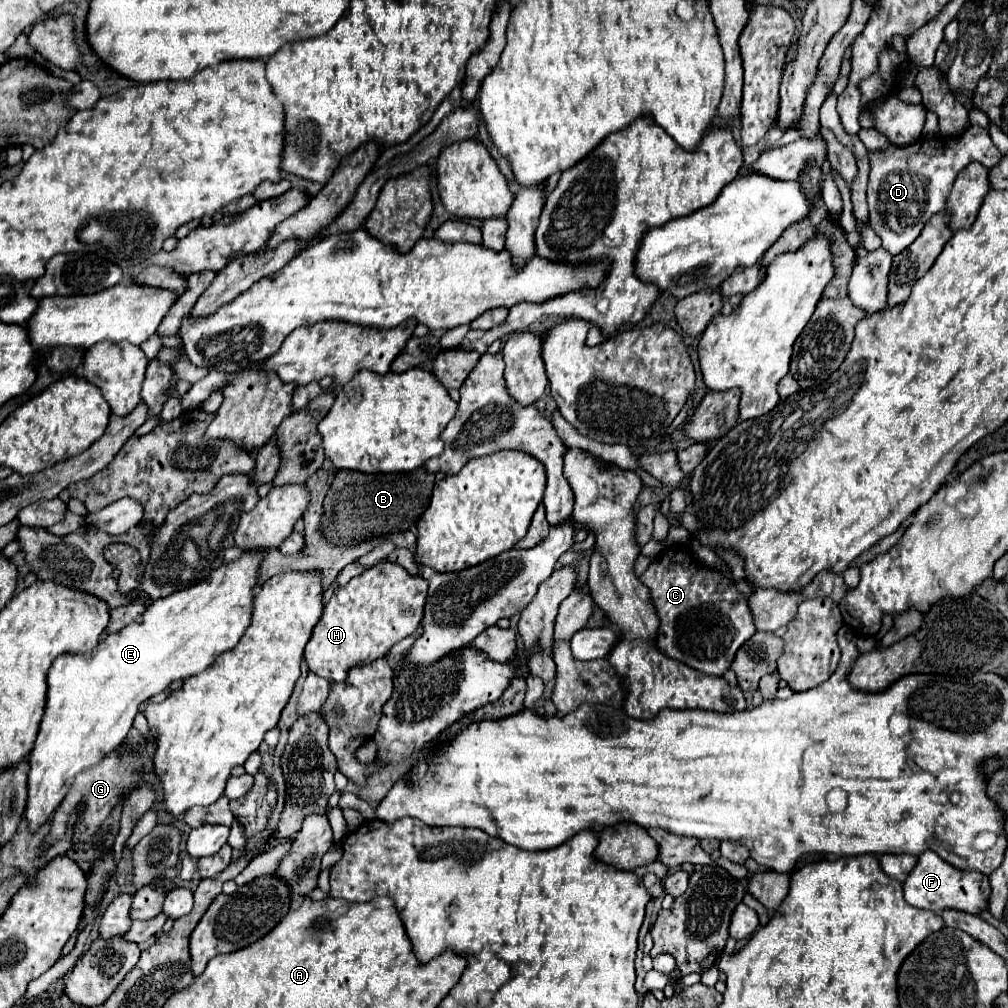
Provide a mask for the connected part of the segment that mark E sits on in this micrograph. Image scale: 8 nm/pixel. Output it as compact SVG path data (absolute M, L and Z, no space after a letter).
M263 549L243 551L237 561L217 567L209 575L209 581L199 581L199 585L191 585L183 591L175 591L163 599L153 601L147 611L139 615L139 621L133 621L121 631L103 637L93 651L63 653L53 661L47 677L47 709L35 739L35 749L31 753L29 799L25 817L33 831L37 831L59 807L79 771L97 765L109 751L123 743L143 701L161 693L175 679L185 679L201 673L215 661L219 653L229 651L235 643L239 643L241 635L251 625L253 587L257 583L259 567L265 555L267 553Z

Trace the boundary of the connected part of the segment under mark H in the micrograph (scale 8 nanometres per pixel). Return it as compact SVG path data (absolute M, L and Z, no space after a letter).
M379 563L363 575L353 577L341 591L333 593L313 629L303 653L309 671L315 671L315 675L327 681L341 683L347 679L351 667L385 657L395 643L419 627L425 601L427 581L423 577L411 577L401 565Z

